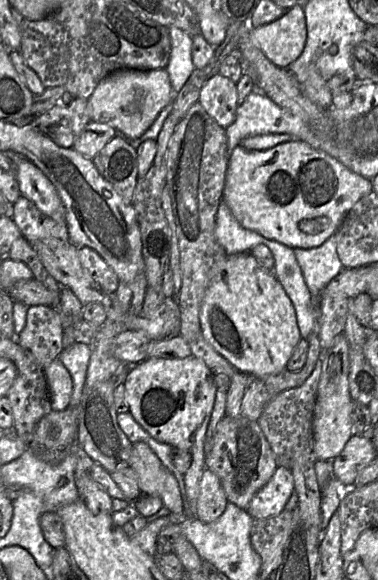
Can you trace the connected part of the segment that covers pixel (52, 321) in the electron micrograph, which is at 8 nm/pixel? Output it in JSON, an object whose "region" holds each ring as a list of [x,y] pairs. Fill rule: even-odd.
{"region":[[[45,305],[29,306],[26,315],[26,324],[21,333],[16,337],[18,344],[29,351],[44,369],[63,350],[63,327],[61,317],[56,309]]]}

